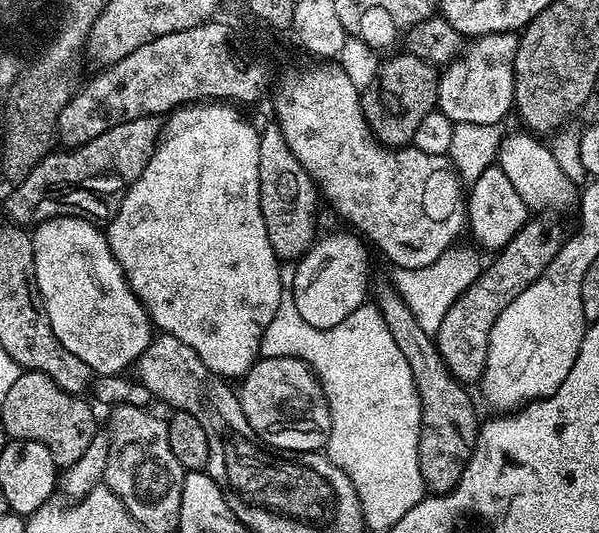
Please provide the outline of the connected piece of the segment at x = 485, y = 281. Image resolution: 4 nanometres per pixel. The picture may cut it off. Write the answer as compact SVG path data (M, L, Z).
M530 218L529 222L523 225L523 229L519 229L519 233L515 233L515 237L511 237L509 244L494 258L498 259L489 268L486 266L480 272L474 283L463 292L455 301L455 305L451 306L446 316L443 317L442 324L439 325L439 329L435 333L437 351L460 384L476 384L480 380L487 365L487 349L491 341L491 329L495 329L495 321L499 321L499 313L503 313L503 309L507 309L507 305L511 305L511 301L515 301L515 297L519 297L519 293L523 293L523 289L527 289L527 285L531 285L545 272L547 265L551 265L555 253L559 253L561 244L565 242L567 231L549 219L552 218Z

